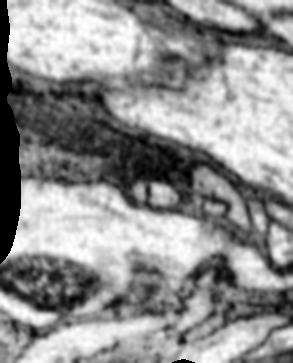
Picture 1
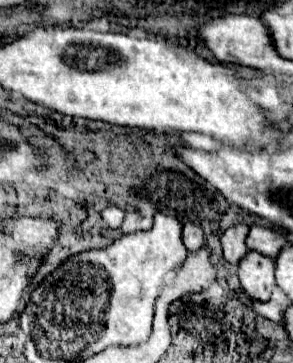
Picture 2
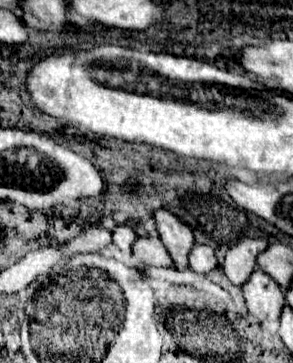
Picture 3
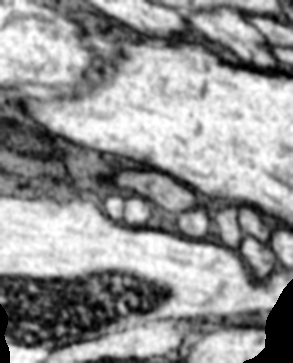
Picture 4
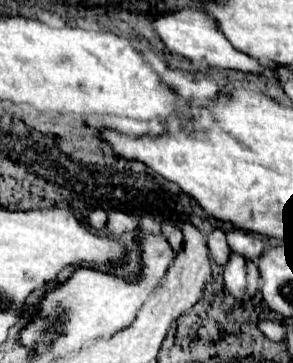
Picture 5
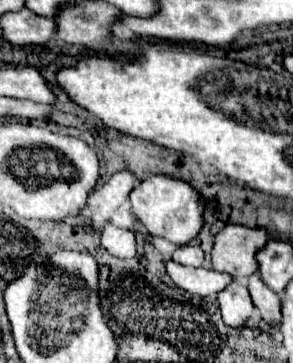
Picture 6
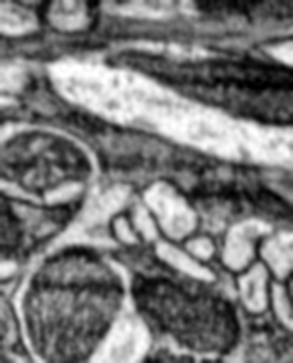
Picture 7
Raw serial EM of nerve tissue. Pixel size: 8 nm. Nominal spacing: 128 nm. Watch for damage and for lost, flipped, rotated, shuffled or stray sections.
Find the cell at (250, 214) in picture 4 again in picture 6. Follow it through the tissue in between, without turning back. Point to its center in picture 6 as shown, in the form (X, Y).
(280, 265)

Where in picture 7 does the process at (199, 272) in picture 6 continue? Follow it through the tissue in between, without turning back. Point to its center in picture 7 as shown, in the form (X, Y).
(172, 256)

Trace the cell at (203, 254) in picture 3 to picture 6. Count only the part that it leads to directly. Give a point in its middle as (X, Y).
(188, 256)

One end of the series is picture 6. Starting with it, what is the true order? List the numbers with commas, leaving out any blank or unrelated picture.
6, 7, 3, 2, 5, 1, 4

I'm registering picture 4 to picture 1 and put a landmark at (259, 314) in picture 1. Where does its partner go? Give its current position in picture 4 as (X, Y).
(235, 335)

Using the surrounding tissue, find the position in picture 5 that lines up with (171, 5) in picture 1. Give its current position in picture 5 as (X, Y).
(130, 28)

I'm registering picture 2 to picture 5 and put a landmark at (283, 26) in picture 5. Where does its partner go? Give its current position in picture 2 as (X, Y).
(292, 18)

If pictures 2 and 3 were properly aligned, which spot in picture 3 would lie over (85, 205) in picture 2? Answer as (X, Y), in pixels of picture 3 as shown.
(92, 218)

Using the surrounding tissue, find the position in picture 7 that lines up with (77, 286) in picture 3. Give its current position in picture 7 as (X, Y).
(71, 273)

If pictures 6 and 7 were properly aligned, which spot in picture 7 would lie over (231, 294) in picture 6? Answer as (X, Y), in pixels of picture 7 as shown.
(245, 288)

